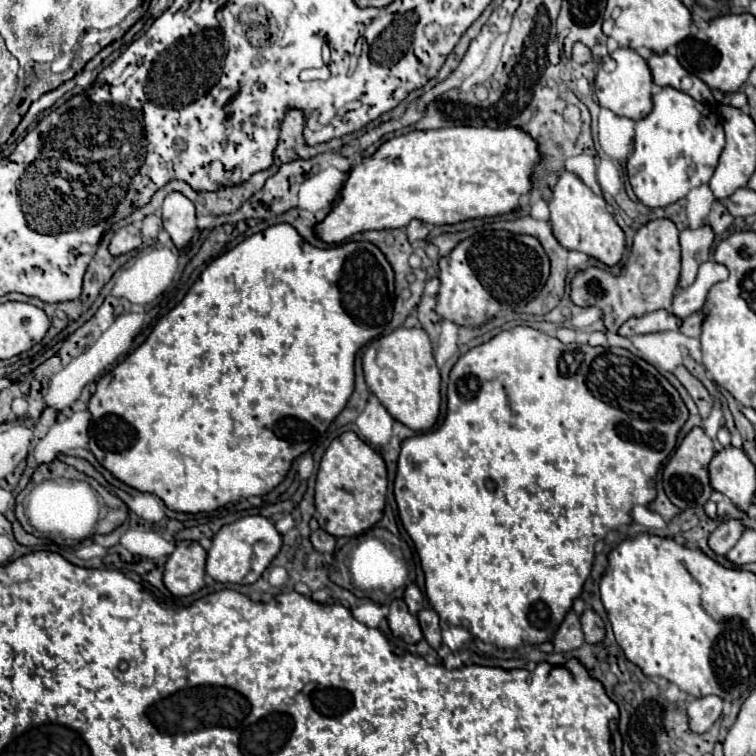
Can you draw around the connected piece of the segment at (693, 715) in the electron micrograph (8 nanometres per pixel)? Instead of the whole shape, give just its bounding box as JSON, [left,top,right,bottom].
[688,695,724,733]

